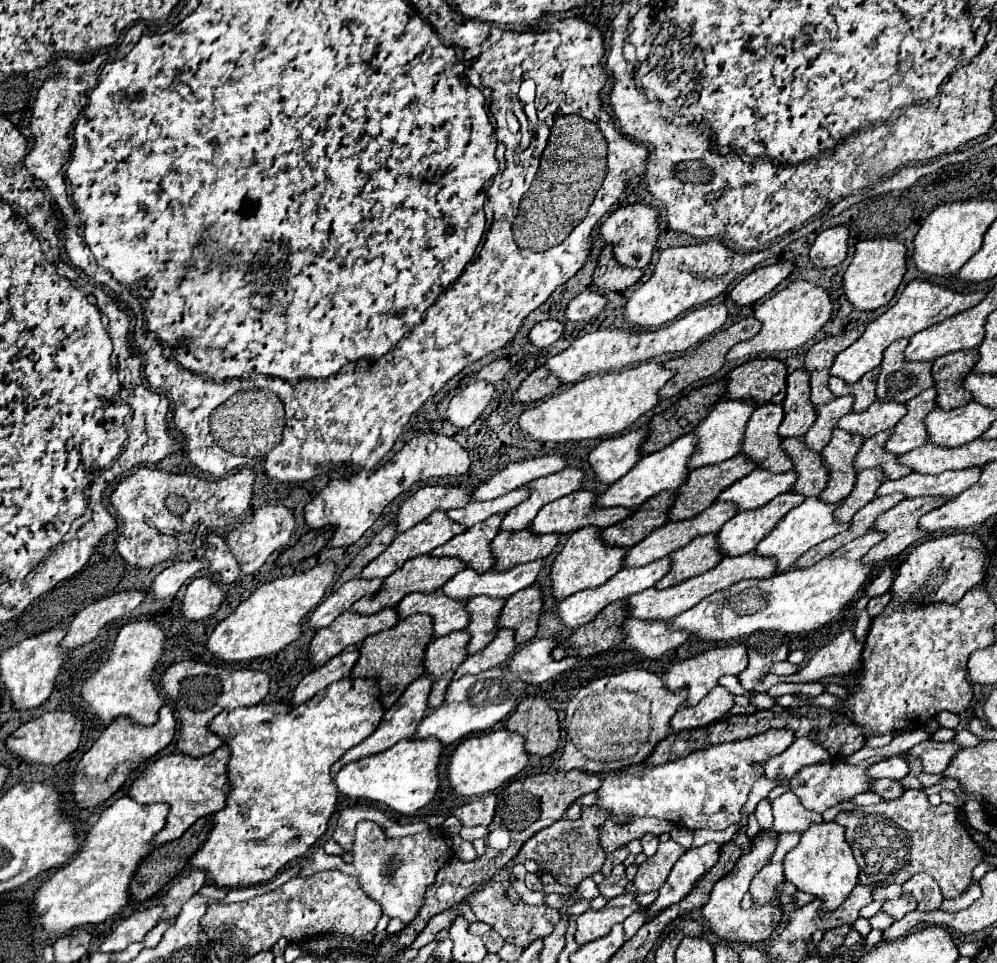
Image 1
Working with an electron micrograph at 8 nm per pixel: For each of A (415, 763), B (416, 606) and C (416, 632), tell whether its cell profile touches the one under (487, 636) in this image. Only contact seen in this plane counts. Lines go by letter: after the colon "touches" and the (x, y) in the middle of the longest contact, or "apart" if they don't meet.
A: apart
B: touches (469, 614)
C: apart

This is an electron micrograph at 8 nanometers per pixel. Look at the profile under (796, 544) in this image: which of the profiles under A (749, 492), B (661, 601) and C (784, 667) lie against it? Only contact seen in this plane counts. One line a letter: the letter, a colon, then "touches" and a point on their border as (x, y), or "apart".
A: apart
B: touches (769, 556)
C: apart

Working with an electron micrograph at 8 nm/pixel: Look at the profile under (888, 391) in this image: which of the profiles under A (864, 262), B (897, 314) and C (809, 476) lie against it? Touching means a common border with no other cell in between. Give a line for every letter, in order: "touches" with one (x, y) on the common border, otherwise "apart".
A: apart
B: touches (890, 345)
C: apart

